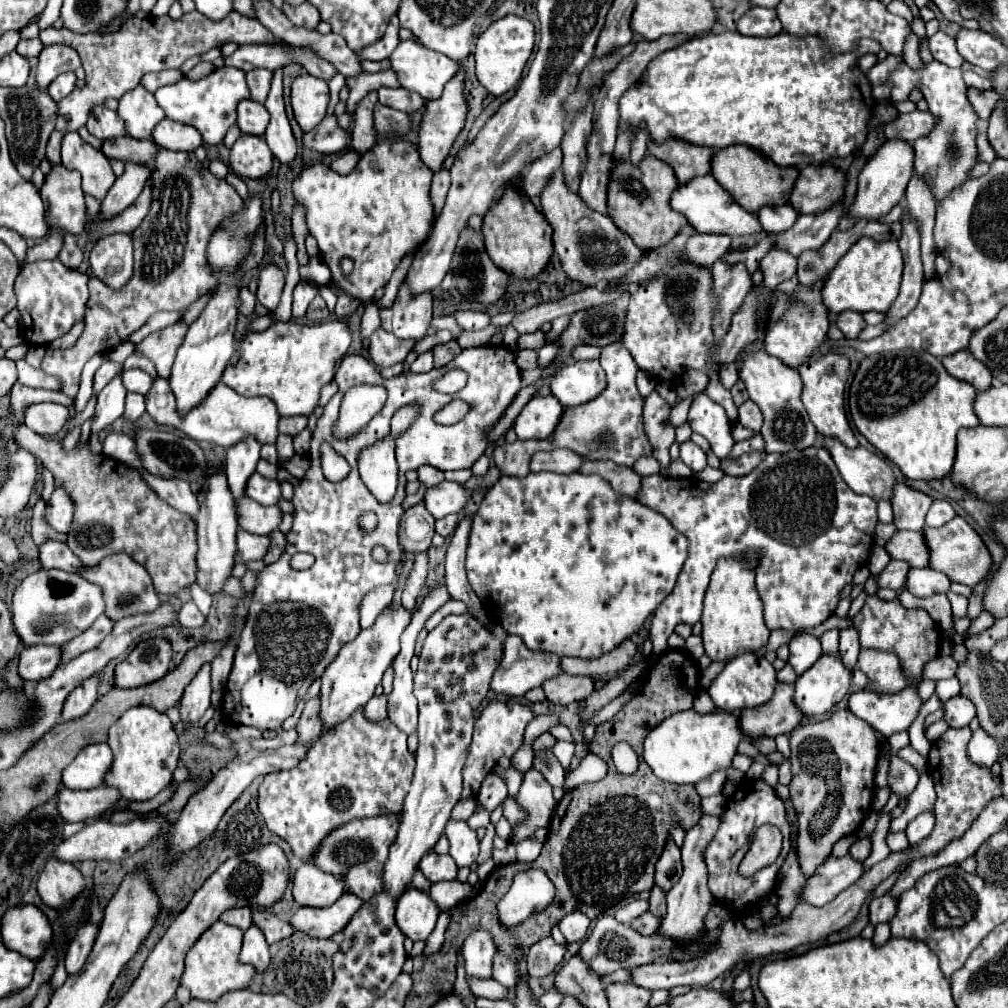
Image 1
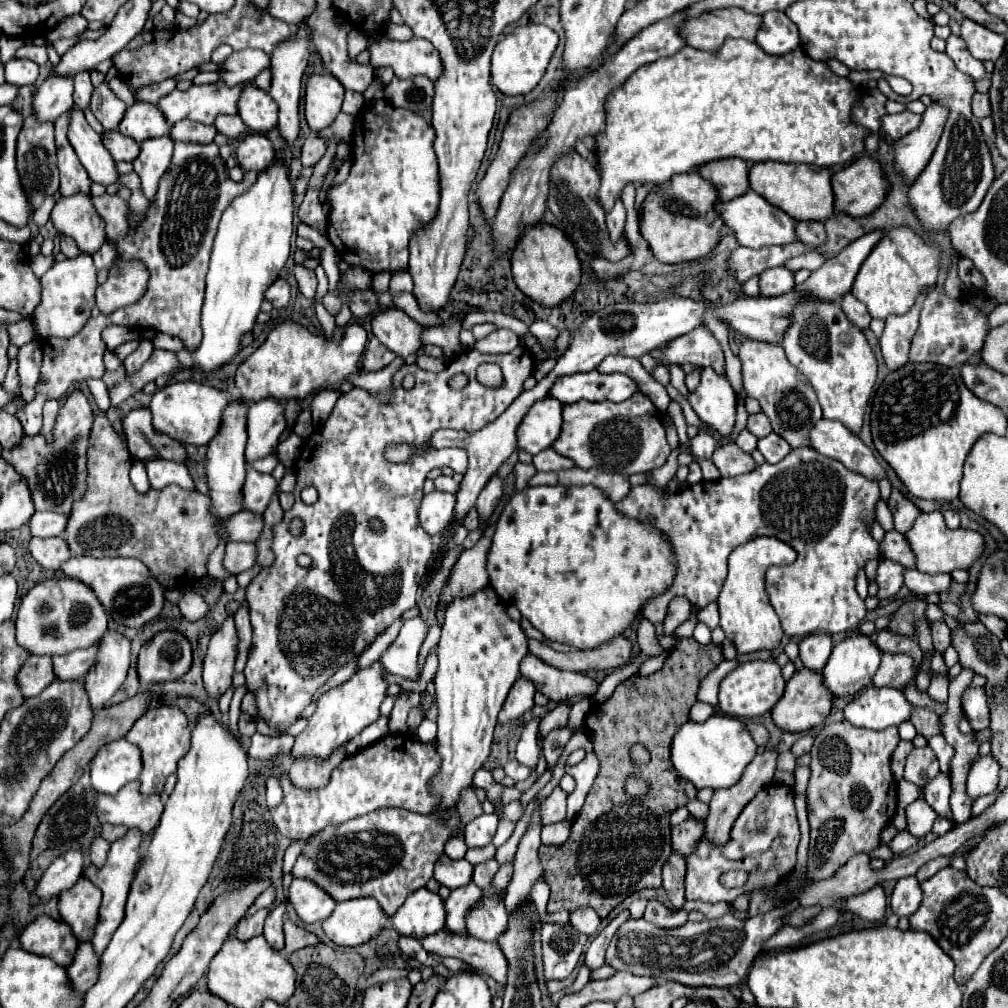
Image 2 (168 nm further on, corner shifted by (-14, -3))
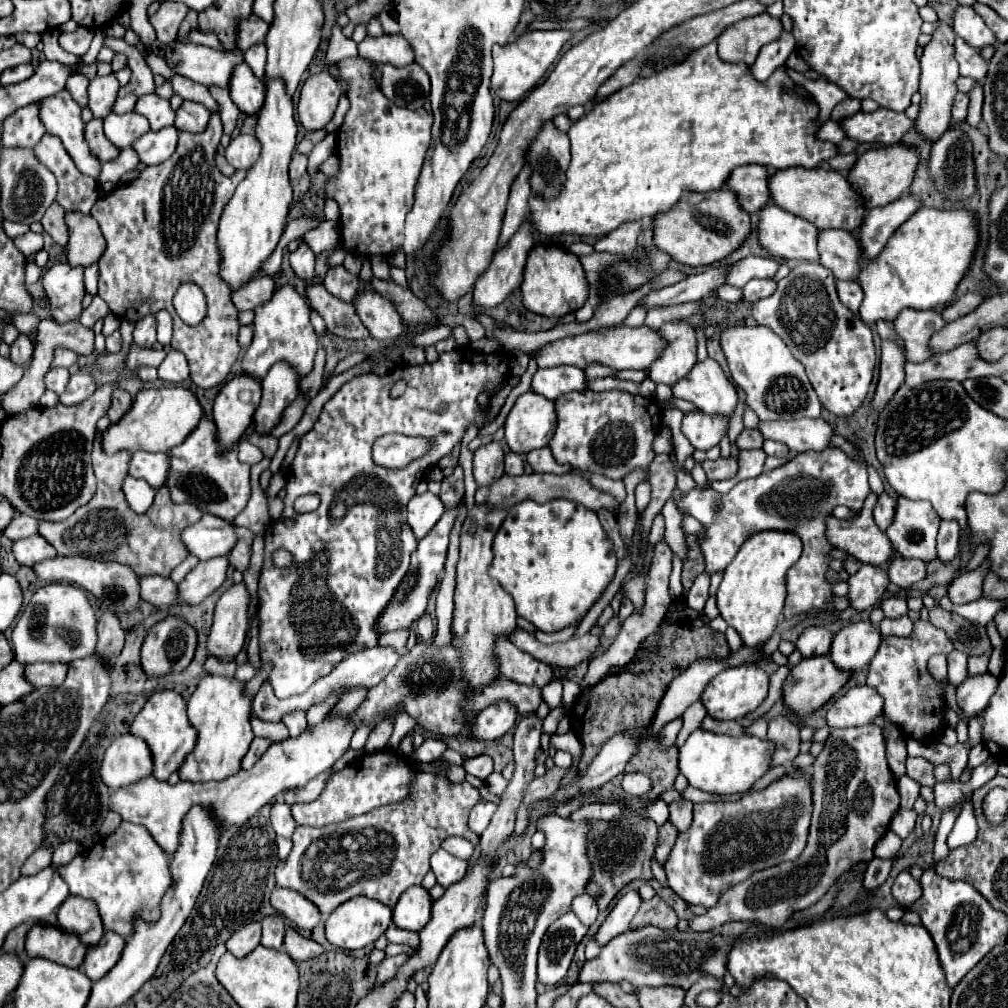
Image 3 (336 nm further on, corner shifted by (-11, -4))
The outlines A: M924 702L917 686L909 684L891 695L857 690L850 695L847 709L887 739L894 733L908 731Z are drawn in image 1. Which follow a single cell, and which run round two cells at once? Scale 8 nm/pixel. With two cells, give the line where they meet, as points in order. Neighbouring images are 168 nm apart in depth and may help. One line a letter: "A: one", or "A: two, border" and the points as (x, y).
A: one

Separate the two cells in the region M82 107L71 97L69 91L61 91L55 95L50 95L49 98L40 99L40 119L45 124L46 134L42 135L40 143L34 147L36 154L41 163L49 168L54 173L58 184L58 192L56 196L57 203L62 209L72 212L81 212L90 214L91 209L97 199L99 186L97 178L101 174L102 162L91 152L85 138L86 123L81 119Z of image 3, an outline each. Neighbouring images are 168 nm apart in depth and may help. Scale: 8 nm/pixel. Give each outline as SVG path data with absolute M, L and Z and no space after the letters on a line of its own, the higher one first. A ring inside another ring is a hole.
M61 91L49 98L40 99L40 119L46 134L61 139L70 158L81 174L97 180L102 162L91 152L85 138L86 123L81 119L82 107L71 97L69 91Z
M42 135L40 143L34 147L41 163L54 173L58 184L57 203L62 209L90 214L97 199L99 186L95 179L81 174L73 158L62 147L56 135Z

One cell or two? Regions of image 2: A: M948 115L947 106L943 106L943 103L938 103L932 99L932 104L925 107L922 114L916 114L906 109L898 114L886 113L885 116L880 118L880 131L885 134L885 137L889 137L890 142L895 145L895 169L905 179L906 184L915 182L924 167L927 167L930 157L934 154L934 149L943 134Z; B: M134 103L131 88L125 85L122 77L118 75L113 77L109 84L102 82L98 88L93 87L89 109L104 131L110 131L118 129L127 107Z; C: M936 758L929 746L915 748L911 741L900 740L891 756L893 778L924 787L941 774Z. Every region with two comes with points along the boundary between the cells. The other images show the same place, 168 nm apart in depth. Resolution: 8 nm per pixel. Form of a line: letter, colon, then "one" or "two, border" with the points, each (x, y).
A: two, border (921, 114), (919, 124), (893, 143)
B: two, border (109, 84), (109, 87), (127, 106)
C: two, border (914, 747), (907, 755), (904, 763), (904, 778)

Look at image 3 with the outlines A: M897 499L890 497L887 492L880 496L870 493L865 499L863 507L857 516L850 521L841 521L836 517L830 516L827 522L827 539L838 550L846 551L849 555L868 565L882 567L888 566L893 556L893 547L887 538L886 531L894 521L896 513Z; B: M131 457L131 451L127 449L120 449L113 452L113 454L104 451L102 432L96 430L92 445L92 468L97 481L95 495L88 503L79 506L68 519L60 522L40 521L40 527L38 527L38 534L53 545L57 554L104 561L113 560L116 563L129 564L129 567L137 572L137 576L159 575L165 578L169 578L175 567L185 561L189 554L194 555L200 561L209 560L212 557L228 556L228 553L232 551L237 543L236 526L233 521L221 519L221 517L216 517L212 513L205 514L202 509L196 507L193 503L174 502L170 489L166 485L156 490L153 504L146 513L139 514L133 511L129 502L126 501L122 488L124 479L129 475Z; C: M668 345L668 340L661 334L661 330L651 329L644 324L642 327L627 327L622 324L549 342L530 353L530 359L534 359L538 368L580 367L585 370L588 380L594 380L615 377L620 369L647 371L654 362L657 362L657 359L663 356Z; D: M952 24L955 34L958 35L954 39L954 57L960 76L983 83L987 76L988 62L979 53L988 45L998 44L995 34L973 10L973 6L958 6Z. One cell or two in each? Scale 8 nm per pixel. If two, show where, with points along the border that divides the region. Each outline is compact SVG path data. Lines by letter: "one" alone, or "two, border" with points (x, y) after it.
A: two, border (878, 496), (872, 509), (872, 516), (876, 524), (885, 532)
B: two, border (205, 514), (196, 522), (191, 523), (180, 535), (182, 542), (190, 553)
C: two, border (585, 369), (590, 363), (597, 361), (607, 364), (616, 371)
D: two, border (958, 36), (969, 44), (979, 50)

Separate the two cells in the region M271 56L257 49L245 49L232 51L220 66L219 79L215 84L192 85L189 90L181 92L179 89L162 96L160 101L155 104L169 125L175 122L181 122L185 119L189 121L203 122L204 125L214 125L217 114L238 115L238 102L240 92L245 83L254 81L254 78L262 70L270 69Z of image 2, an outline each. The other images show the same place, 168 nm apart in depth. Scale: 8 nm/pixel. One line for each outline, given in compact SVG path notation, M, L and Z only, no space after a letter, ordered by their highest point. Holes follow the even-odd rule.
M257 49L232 51L220 66L219 79L228 87L252 82L262 70L270 69L271 56Z
M218 79L215 84L192 85L183 92L172 90L155 105L169 125L185 119L214 125L217 114L238 115L238 102L244 85L228 87L227 83Z

